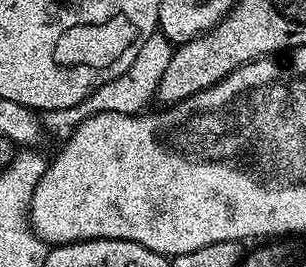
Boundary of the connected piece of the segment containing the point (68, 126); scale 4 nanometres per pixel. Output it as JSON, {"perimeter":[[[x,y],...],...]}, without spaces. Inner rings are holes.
{"perimeter":[[[159,32],[152,34],[146,40],[146,44],[142,44],[142,48],[138,48],[138,56],[134,56],[134,64],[130,64],[130,68],[126,68],[126,72],[122,72],[122,76],[110,80],[110,84],[102,84],[90,96],[86,96],[86,100],[82,100],[82,104],[74,104],[74,108],[47,111],[42,118],[47,133],[49,130],[50,133],[57,134],[60,140],[64,140],[76,129],[78,124],[82,124],[82,120],[95,114],[102,112],[141,113],[147,107],[144,105],[155,99],[156,89],[158,84],[162,84],[162,76],[170,64],[173,49],[173,43],[169,42],[163,34]]]}

